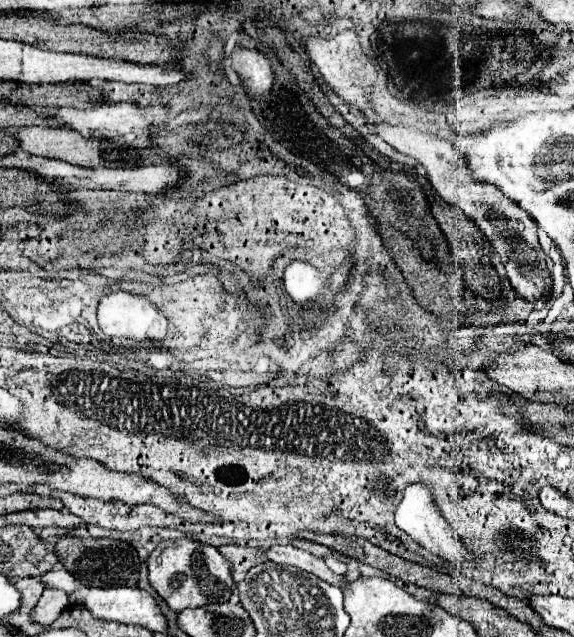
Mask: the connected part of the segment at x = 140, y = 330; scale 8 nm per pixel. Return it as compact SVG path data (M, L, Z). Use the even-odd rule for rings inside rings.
M122 290L102 296L102 300L98 304L98 322L100 322L100 328L104 334L126 336L126 338L132 338L138 342L144 342L144 340L160 342L166 338L166 332L168 332L168 318L146 296L122 292Z

